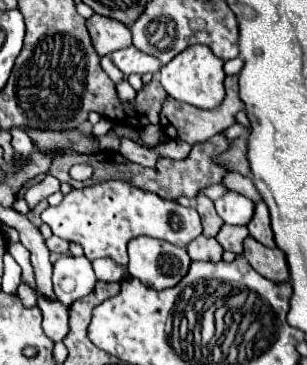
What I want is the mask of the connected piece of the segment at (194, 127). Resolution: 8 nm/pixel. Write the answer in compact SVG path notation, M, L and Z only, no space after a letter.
M228 76L226 78L226 96L224 96L224 100L222 100L222 104L218 108L196 110L194 106L176 102L173 98L168 97L160 112L160 125L164 128L166 118L173 126L173 128L163 129L168 138L182 140L188 142L188 144L198 144L198 142L204 142L204 140L212 138L214 134L226 130L228 126L232 126L234 124L234 114L240 112L240 110L244 110L244 104L238 98L238 76Z

